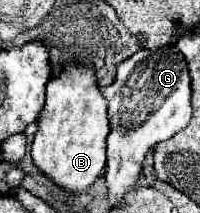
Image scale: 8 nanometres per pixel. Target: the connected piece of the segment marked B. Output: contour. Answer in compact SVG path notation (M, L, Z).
M65 66L59 78L49 80L47 100L39 114L39 130L33 138L33 164L55 186L79 194L87 190L105 168L105 138L109 134L107 102L89 68Z

